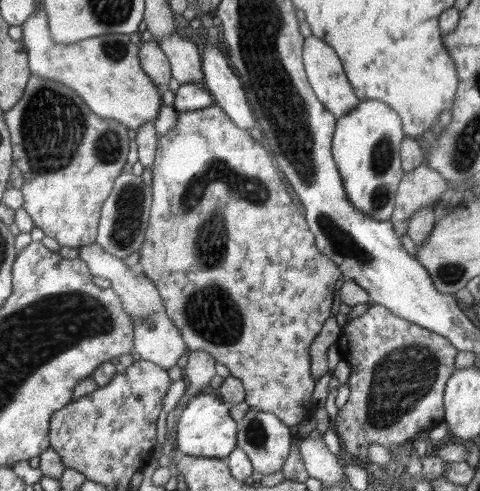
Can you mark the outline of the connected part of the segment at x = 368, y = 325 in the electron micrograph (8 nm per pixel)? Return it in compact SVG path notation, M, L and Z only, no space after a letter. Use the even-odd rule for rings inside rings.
M370 303L369 309L362 316L342 326L336 344L341 359L346 360L351 368L348 379L350 398L347 404L339 409L334 422L344 460L363 464L374 470L368 458L370 441L388 449L392 446L398 448L409 439L417 438L420 432L432 430L445 420L443 392L450 375L456 370L454 358L458 351L446 338L396 316L379 303Z

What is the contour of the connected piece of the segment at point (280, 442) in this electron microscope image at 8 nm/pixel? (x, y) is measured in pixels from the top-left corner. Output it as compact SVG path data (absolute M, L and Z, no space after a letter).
M250 407L248 412L237 421L237 447L246 453L254 472L262 475L282 470L286 457L290 454L291 428L287 427L274 413Z

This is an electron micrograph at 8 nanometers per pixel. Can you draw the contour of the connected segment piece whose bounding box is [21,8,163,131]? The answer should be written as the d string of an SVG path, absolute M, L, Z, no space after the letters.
M44 8L30 14L21 27L31 76L64 84L78 94L94 114L116 120L127 129L136 131L146 122L156 122L163 104L163 90L142 70L139 45L132 43L129 35L106 34L82 39L76 44L58 44L52 40Z

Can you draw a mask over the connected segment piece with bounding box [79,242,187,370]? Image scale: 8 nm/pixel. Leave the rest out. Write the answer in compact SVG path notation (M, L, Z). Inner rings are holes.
M96 242L79 247L79 257L94 277L110 281L109 288L119 297L122 309L126 310L126 314L132 318L132 343L134 343L136 354L139 354L141 359L153 362L166 370L177 364L180 356L186 352L187 346L183 342L178 328L166 314L162 298L154 287L154 283L138 268L128 268L124 259L104 251Z

